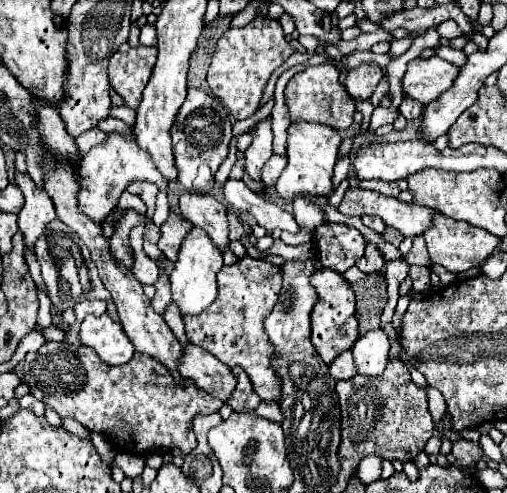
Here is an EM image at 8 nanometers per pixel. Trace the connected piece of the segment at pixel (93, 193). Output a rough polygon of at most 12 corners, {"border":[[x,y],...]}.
{"border":[[117,133],[81,159],[77,205],[101,223],[131,181],[167,191],[151,157]]}

